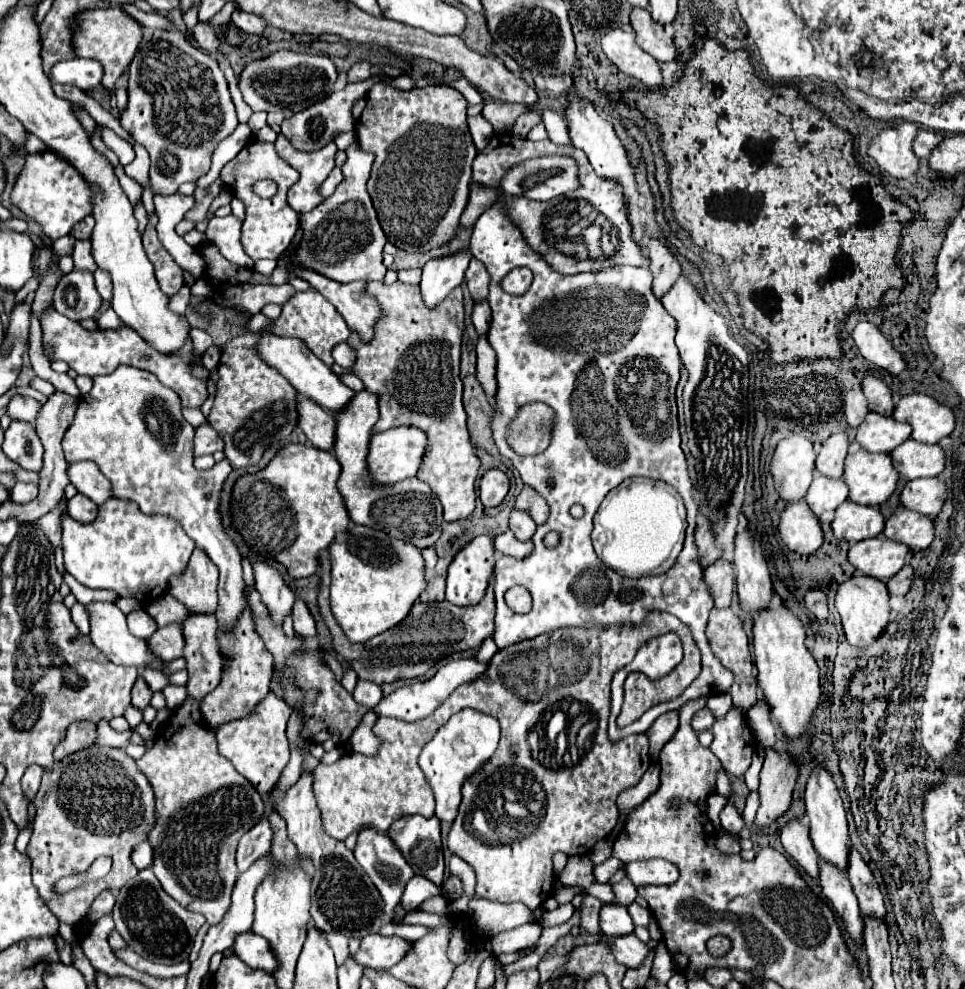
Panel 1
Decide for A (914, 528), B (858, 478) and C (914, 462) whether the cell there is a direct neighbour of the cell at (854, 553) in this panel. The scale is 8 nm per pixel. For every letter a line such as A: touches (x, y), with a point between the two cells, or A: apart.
A: touches (897, 541)
B: apart
C: apart

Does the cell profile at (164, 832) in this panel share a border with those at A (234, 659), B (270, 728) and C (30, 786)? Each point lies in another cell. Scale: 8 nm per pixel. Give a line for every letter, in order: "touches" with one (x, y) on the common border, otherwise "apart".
A: touches (201, 715)
B: touches (233, 765)
C: apart

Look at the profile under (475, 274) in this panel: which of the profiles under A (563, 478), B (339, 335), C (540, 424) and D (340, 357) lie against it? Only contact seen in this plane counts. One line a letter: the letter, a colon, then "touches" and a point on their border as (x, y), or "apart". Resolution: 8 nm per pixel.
A: touches (487, 273)
B: apart
C: apart
D: apart

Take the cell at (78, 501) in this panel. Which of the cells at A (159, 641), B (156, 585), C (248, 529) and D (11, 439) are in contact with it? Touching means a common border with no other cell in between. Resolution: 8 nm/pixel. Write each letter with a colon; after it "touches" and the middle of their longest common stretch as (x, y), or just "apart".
A: apart
B: touches (82, 521)
C: apart
D: apart

